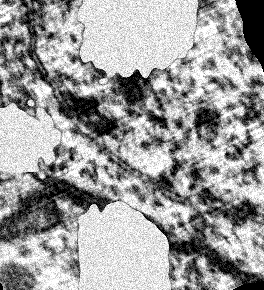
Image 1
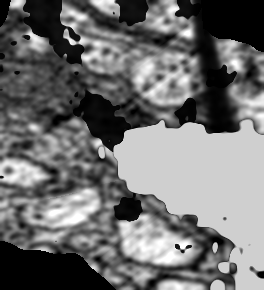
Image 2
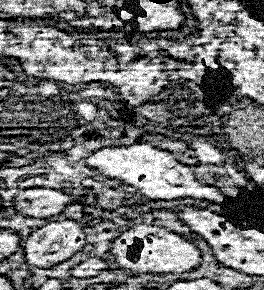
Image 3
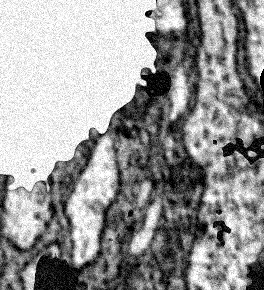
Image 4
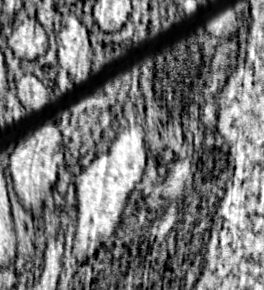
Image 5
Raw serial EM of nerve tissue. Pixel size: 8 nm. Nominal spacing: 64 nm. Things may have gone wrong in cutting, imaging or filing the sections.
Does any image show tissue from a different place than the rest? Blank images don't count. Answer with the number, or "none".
1

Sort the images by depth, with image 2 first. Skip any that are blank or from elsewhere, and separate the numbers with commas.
2, 3, 4, 5

